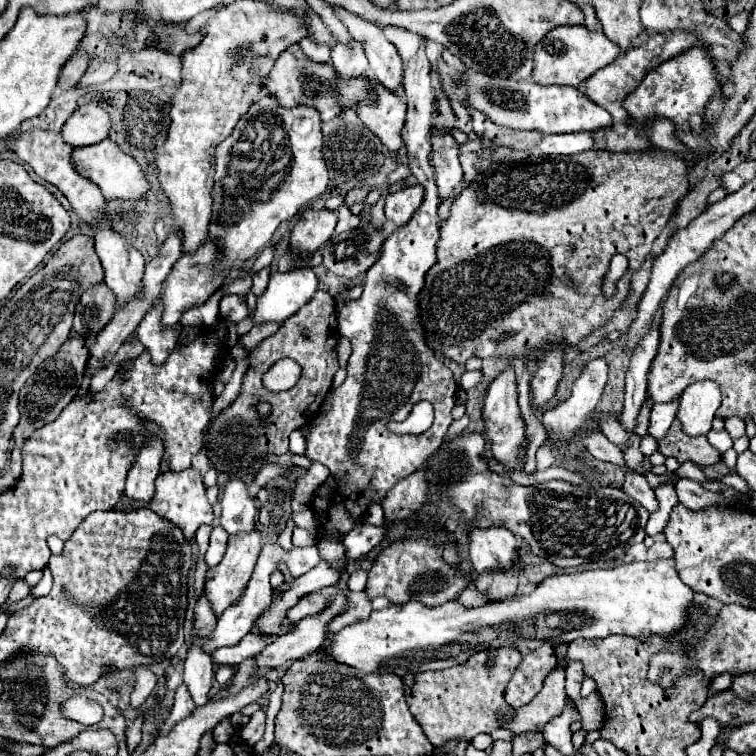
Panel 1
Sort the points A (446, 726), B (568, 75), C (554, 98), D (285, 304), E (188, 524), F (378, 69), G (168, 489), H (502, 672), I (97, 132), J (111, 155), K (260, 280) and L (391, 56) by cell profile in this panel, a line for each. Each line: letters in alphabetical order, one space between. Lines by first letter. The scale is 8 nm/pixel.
A H
B
C
D
E G
F L
I
J
K

